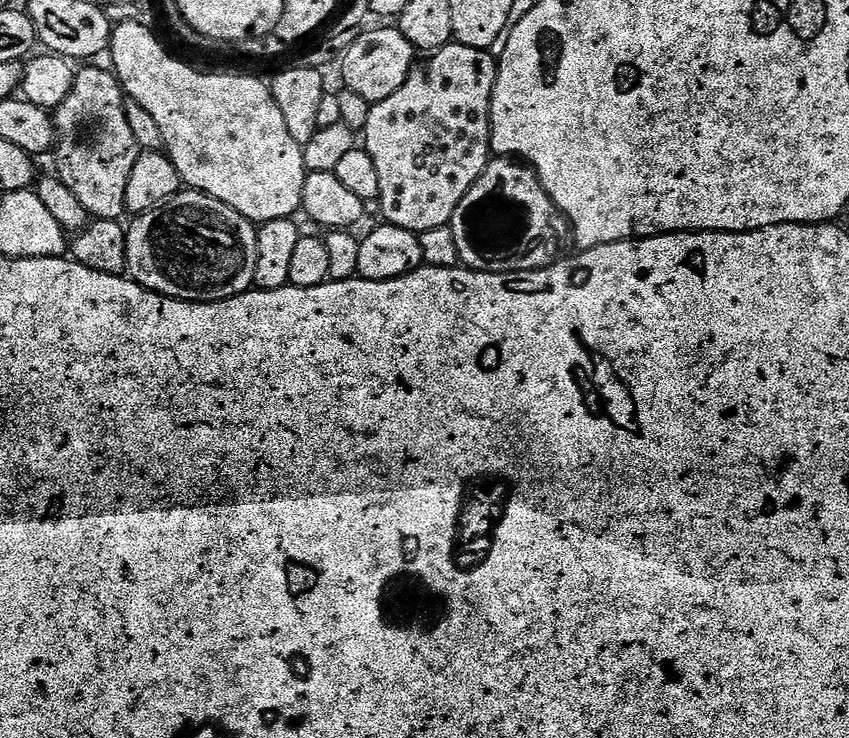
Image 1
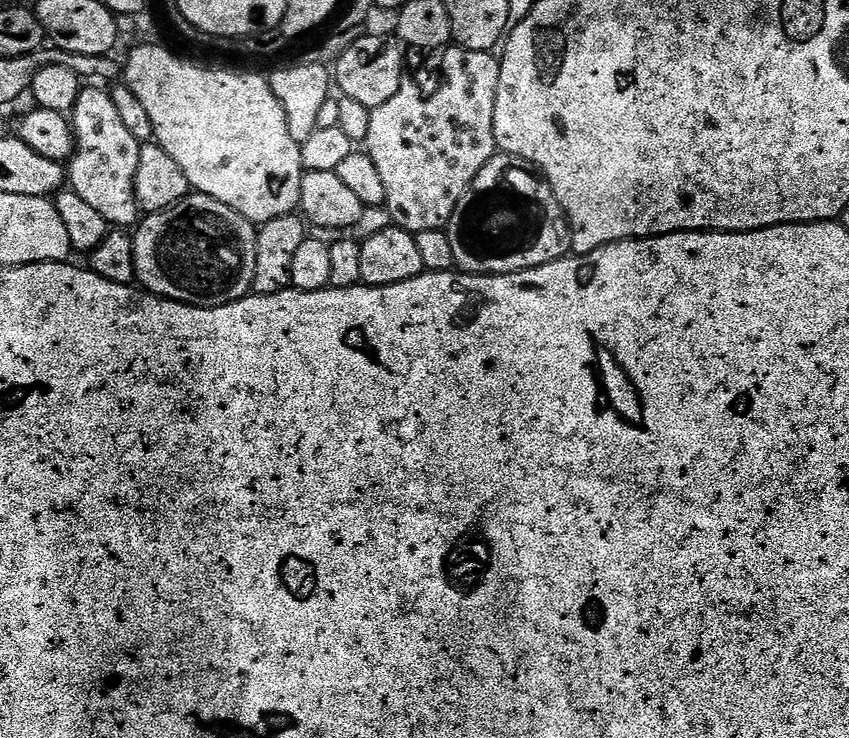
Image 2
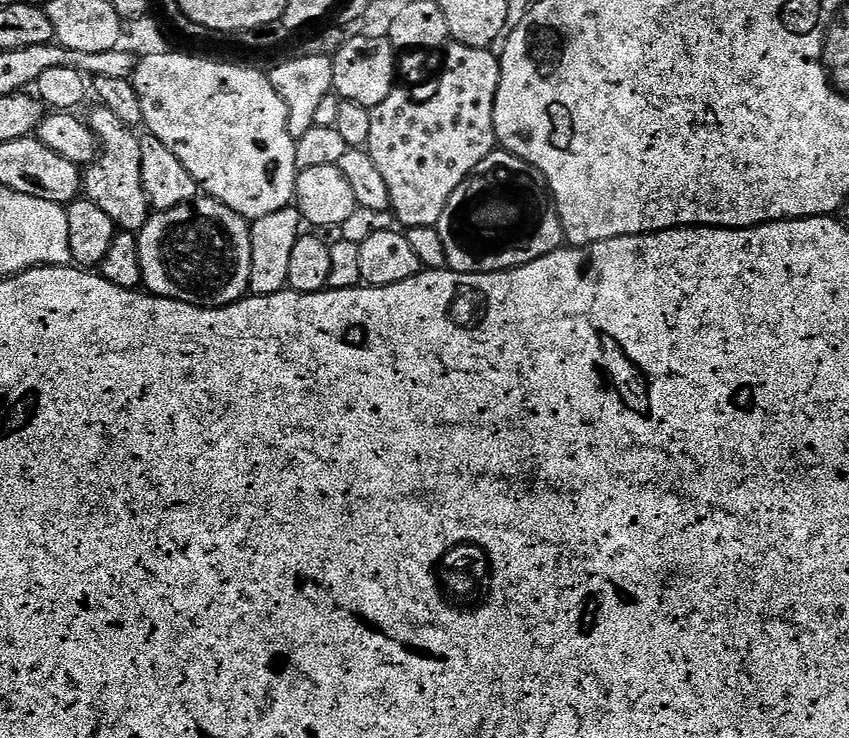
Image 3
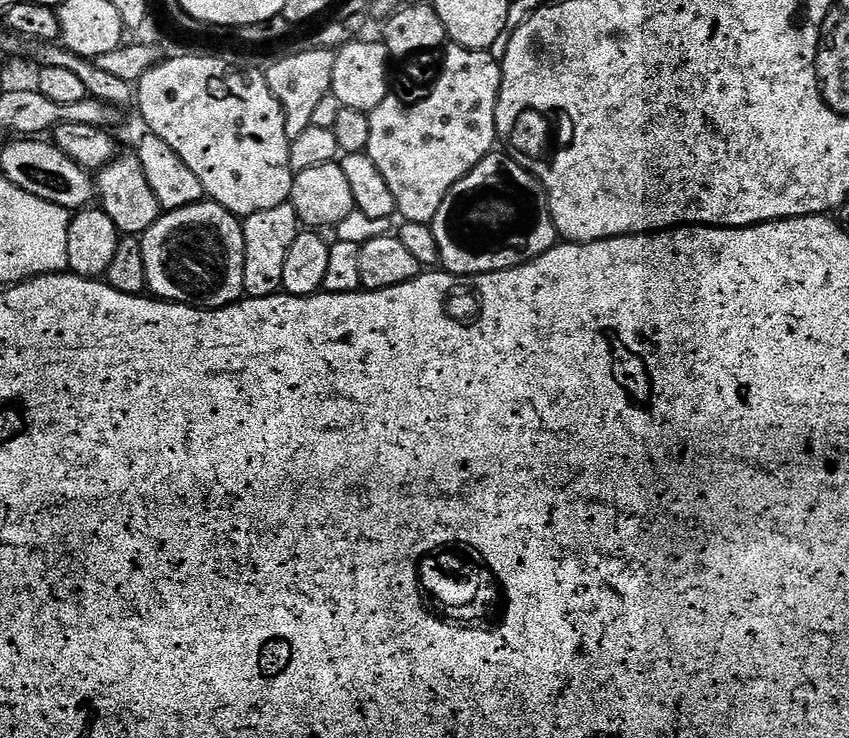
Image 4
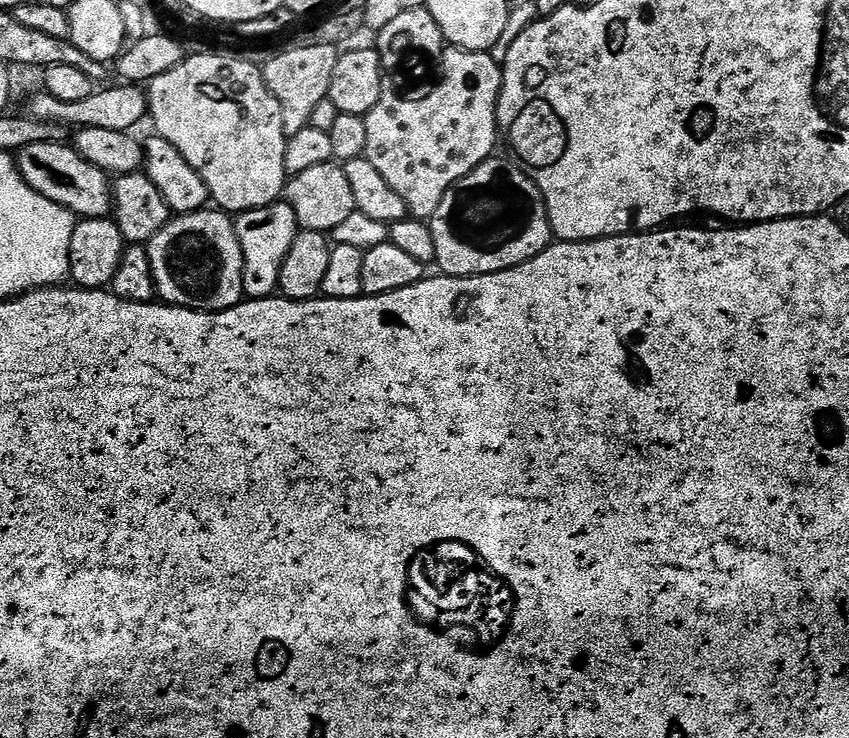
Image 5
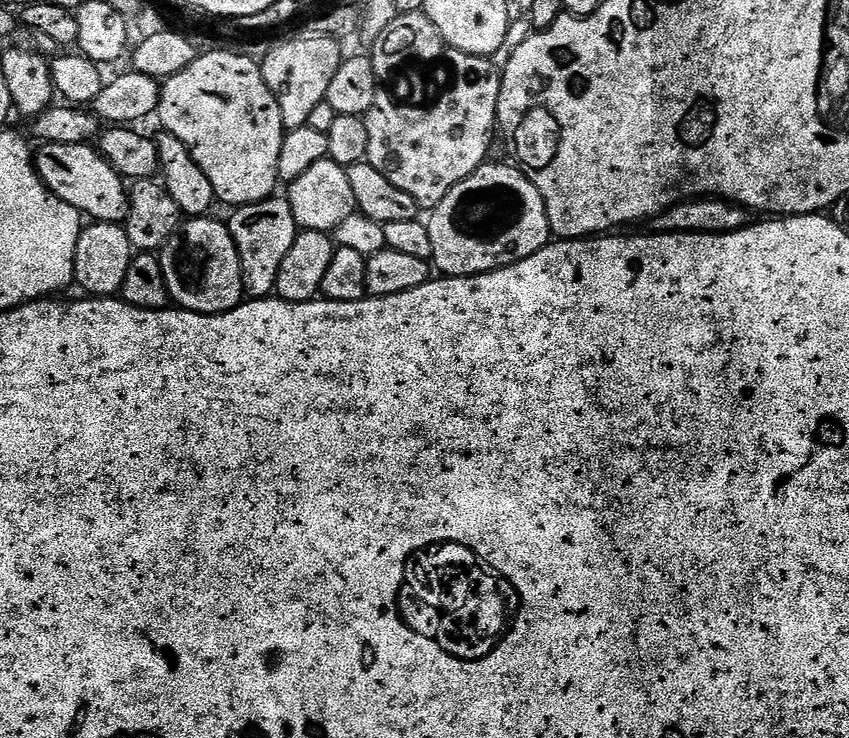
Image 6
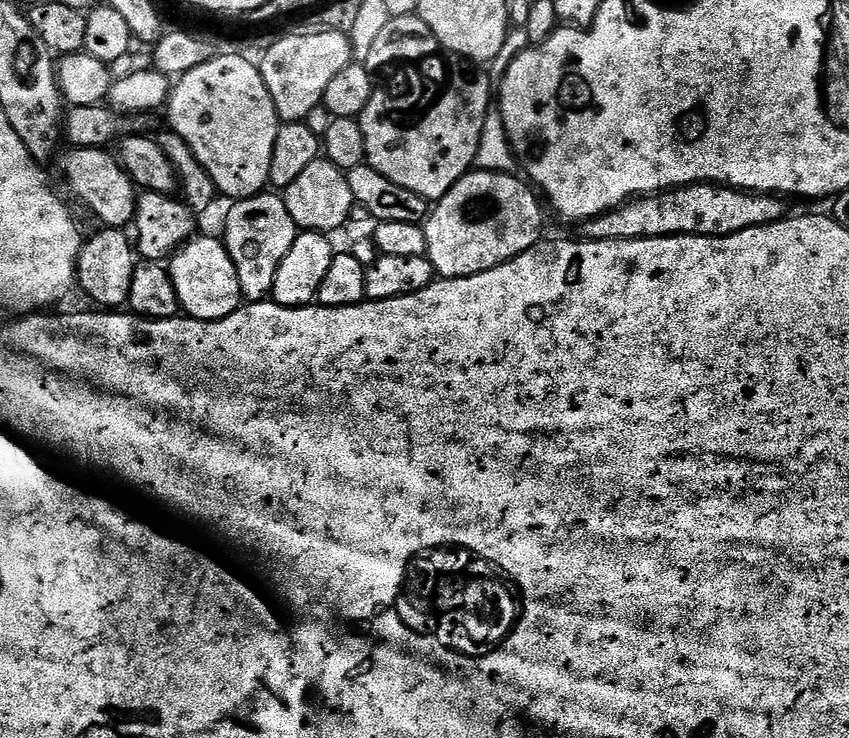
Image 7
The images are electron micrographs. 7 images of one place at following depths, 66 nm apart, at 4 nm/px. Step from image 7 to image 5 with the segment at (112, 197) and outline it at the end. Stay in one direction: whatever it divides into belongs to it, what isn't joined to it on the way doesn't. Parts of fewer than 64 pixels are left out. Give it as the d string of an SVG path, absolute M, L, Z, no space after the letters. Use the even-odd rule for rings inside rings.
M54 141L38 142L26 145L15 153L16 169L22 174L34 191L58 206L68 208L73 216L89 220L90 218L108 218L113 215L113 181L109 173L103 172L94 162L78 154L71 143Z

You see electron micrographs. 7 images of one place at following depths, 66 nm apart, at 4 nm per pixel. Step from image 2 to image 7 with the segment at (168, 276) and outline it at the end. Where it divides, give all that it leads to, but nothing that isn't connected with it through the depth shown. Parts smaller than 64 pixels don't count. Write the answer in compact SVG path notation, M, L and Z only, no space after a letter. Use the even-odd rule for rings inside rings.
M193 235L172 253L166 267L174 282L178 302L185 317L193 320L221 320L242 306L238 270L219 235Z

